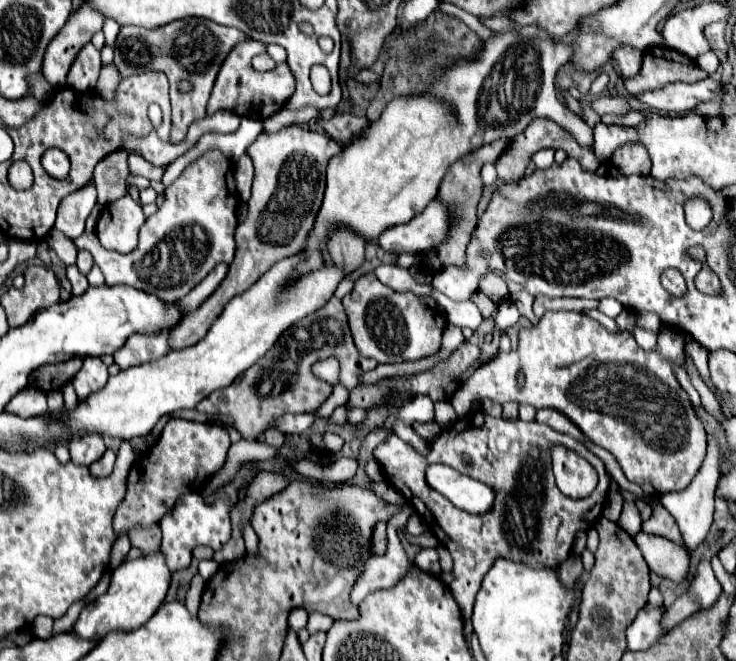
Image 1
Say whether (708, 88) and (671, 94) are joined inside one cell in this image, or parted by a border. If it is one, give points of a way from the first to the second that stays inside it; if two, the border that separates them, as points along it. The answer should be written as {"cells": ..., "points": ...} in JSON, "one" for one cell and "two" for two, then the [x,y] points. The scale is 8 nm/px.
{"cells":"one","points":[[689,90]]}

